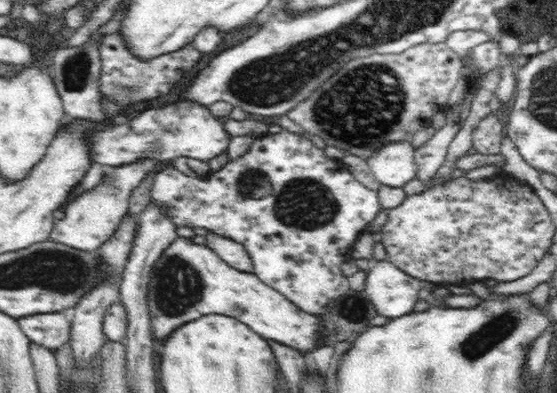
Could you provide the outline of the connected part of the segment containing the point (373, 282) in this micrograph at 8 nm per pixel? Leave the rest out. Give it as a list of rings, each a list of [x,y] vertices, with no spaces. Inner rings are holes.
[[[386,259],[372,263],[367,273],[364,292],[378,315],[390,320],[414,312],[421,281]]]

